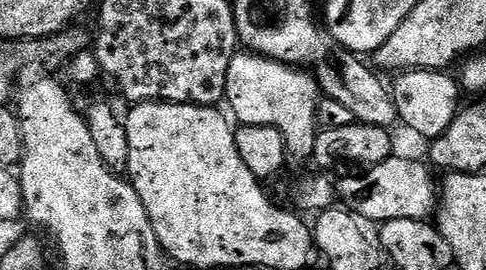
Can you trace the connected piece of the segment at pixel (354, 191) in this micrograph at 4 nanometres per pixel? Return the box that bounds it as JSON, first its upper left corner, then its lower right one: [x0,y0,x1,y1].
[338,156,438,224]

